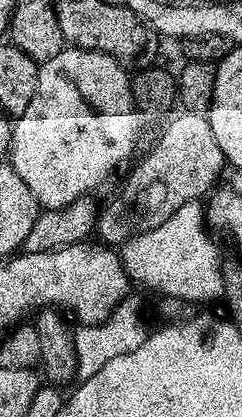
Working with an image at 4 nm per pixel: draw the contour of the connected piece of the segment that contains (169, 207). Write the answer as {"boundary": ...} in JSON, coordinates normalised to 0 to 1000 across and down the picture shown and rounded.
{"boundary":[[[756,264],[731,271],[665,312],[645,348],[579,386],[566,381],[541,396],[545,415],[512,453],[434,499],[426,492],[409,501],[388,556],[401,568],[417,566],[409,573],[434,588],[496,590],[558,559],[669,542],[669,532],[686,532],[686,523],[715,518],[756,489],[855,472],[897,439],[888,432],[905,427],[909,410],[934,403],[926,372],[884,333],[884,312],[868,312],[855,276]]]}

